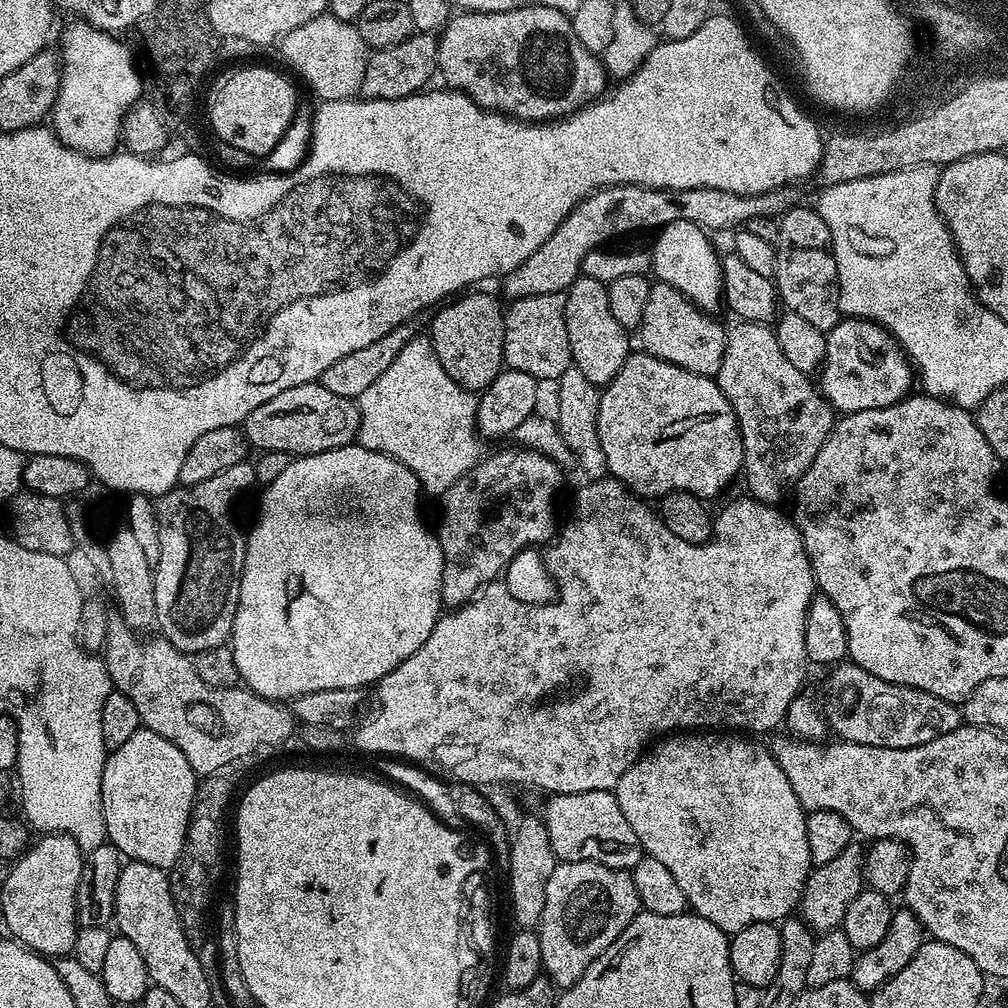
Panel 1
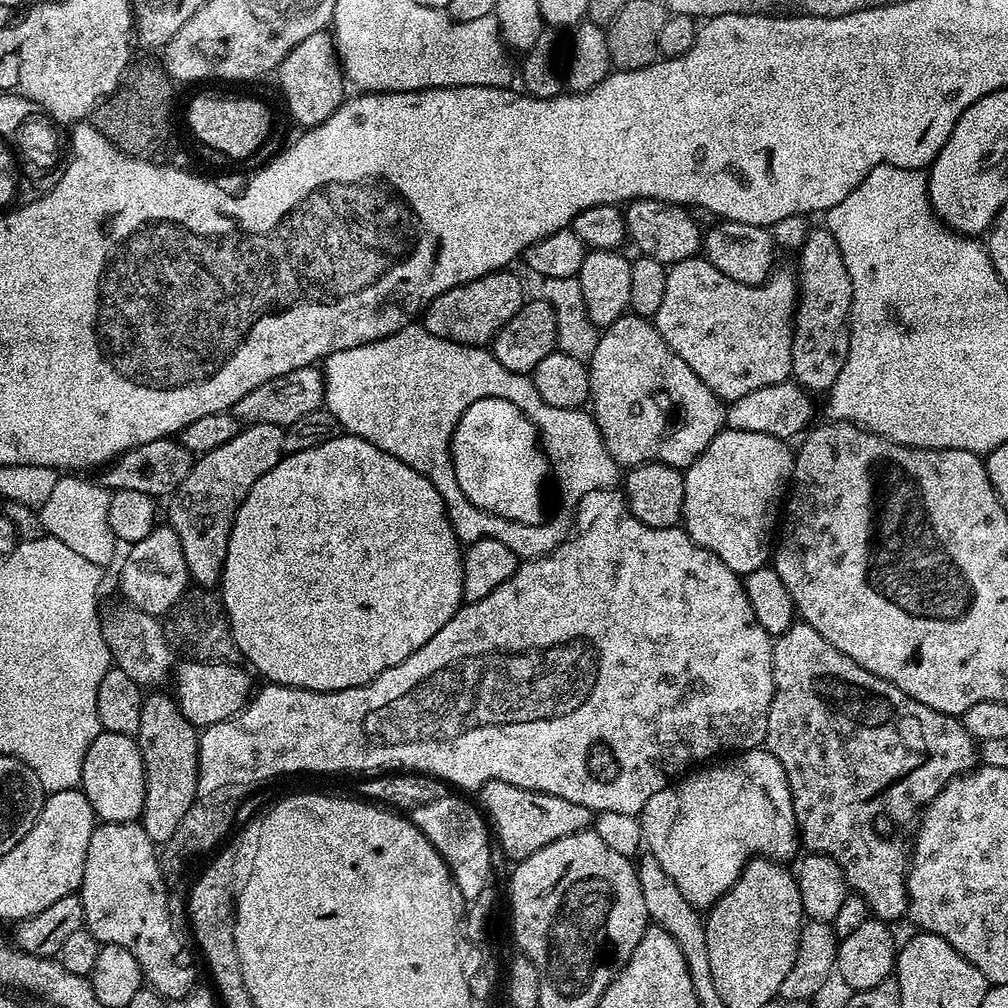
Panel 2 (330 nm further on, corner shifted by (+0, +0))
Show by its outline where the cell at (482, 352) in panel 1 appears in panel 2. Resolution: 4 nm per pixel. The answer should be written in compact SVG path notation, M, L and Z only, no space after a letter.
M512 270L491 272L462 286L454 286L454 290L438 294L438 298L431 300L424 309L422 323L426 330L430 330L430 334L443 340L488 346L500 333L502 326L506 326L506 322L518 314L525 302L524 288Z

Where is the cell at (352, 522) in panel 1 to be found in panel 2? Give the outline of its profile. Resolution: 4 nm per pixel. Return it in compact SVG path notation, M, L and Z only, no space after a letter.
M337 434L332 440L322 442L322 446L287 453L280 459L278 466L274 466L274 470L266 470L266 474L262 474L262 478L250 486L250 494L246 494L238 506L232 523L218 595L228 611L237 653L241 657L244 655L249 660L247 663L265 676L265 681L315 692L357 688L378 678L378 674L390 670L390 666L398 666L398 662L410 658L414 650L426 646L426 642L430 642L430 638L434 638L434 634L438 634L438 630L442 630L442 626L454 618L456 611L464 604L462 545L448 520L442 494L434 490L430 478L418 474L418 470L410 470L406 462L398 462L394 454L386 454L386 450L378 450L378 446L362 438Z

